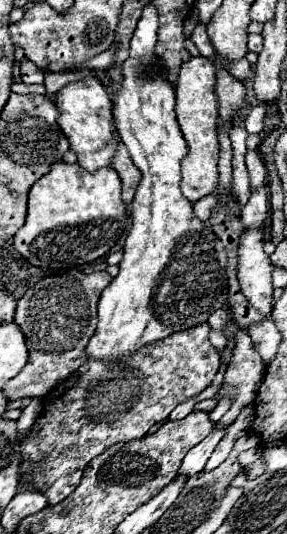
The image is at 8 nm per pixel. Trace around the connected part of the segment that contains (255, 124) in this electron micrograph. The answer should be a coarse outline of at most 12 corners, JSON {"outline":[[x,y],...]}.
{"outline":[[257,105],[245,119],[247,133],[261,133],[265,105]]}

